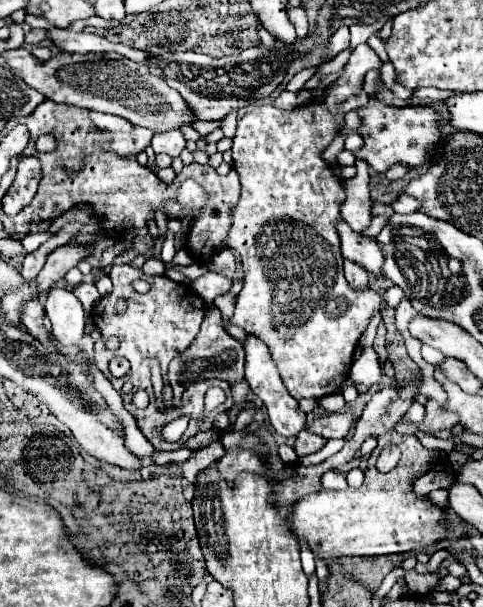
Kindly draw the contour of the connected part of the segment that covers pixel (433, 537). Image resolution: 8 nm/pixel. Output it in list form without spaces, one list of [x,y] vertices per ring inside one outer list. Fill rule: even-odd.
[[[389,431],[379,437],[369,457],[371,465],[365,471],[365,483],[359,489],[319,491],[303,497],[295,503],[289,525],[297,537],[307,537],[313,553],[321,555],[325,561],[339,555],[387,555],[429,547],[447,537],[445,509],[431,503],[429,495],[415,495],[413,491],[413,483],[425,475],[431,457],[433,453],[421,445],[417,435]],[[389,443],[397,443],[403,455],[391,473],[379,473],[373,463]]]

